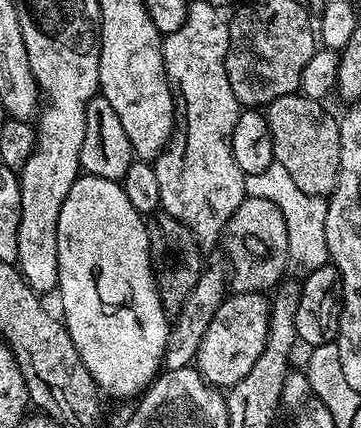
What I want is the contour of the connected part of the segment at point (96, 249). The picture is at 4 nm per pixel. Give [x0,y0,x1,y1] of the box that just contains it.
[56,174,171,397]

